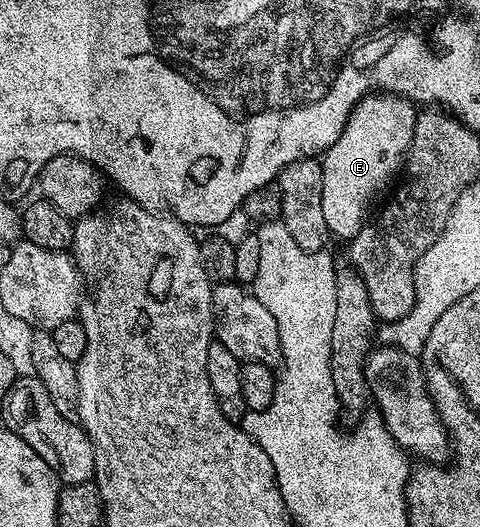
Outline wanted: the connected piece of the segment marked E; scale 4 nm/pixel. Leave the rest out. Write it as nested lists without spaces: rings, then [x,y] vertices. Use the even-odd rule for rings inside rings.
[[[385,92],[371,93],[355,104],[336,144],[320,158],[324,172],[324,221],[335,239],[355,238],[365,228],[375,209],[374,201],[403,169],[418,115],[409,98]]]

